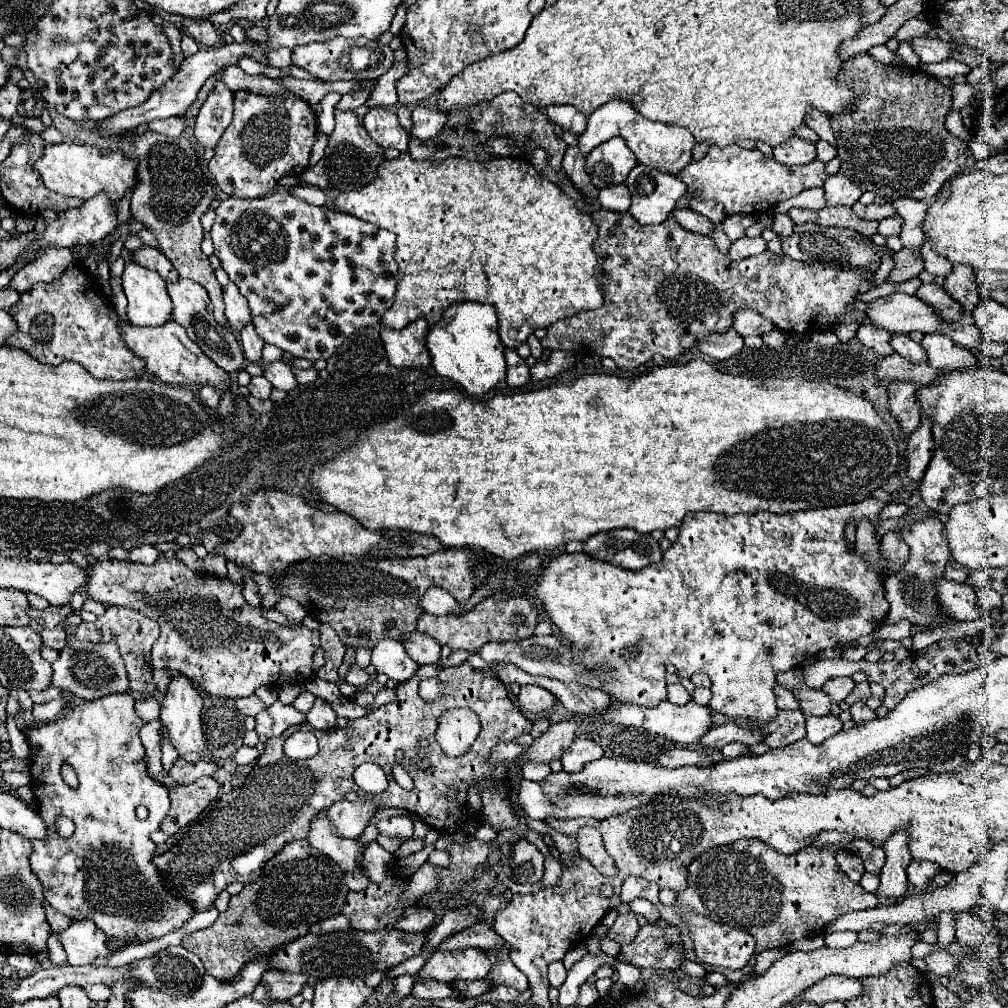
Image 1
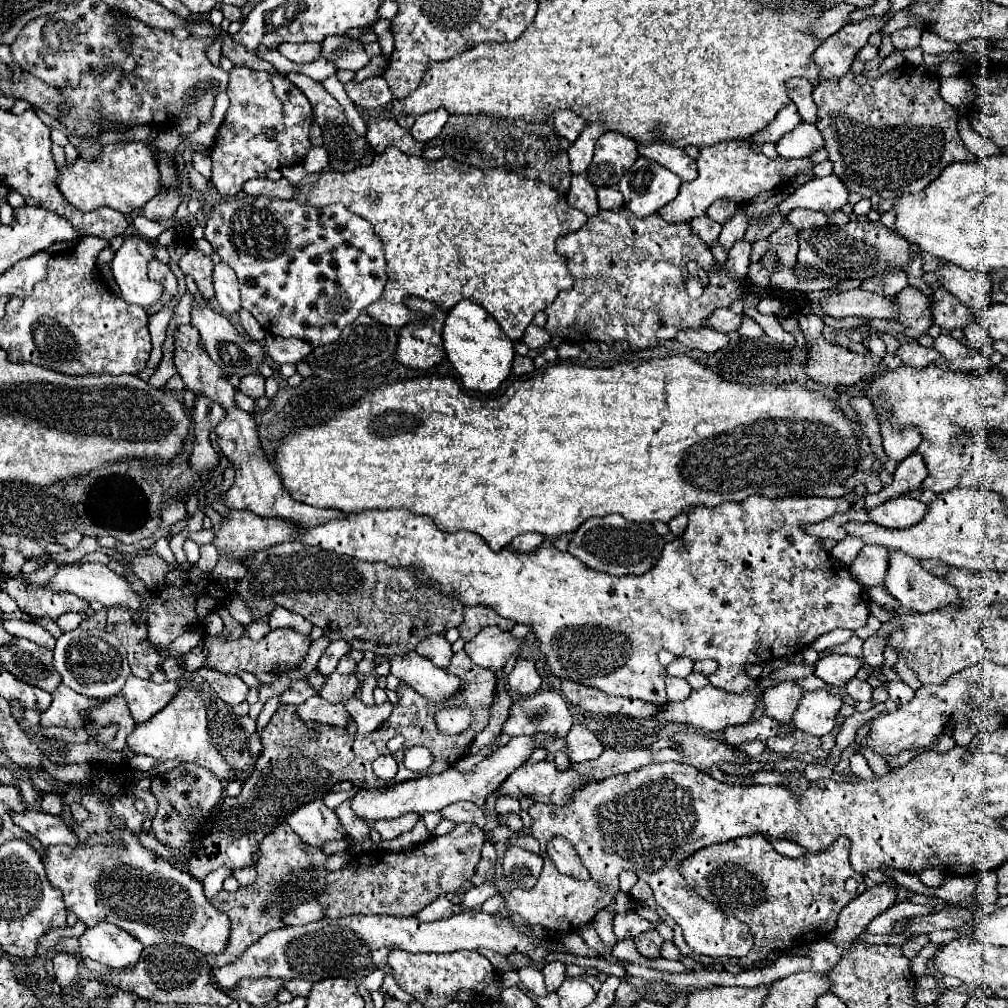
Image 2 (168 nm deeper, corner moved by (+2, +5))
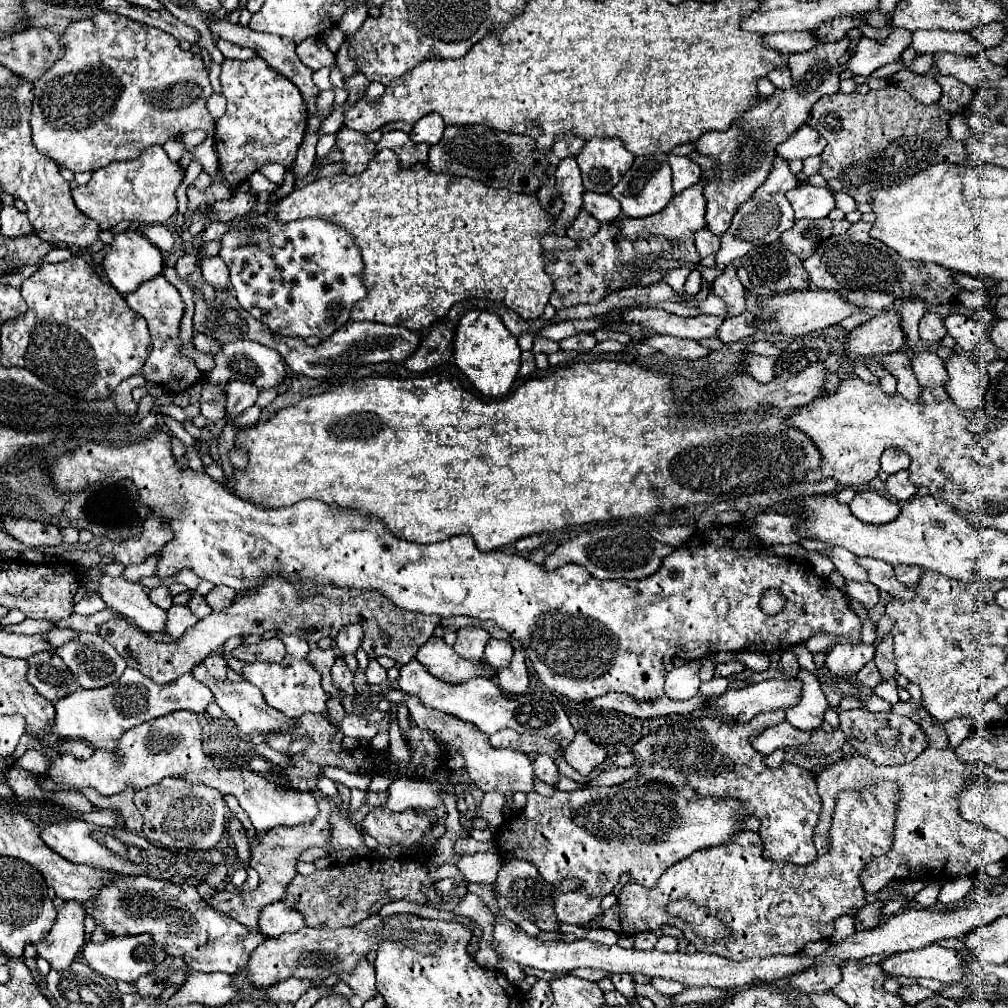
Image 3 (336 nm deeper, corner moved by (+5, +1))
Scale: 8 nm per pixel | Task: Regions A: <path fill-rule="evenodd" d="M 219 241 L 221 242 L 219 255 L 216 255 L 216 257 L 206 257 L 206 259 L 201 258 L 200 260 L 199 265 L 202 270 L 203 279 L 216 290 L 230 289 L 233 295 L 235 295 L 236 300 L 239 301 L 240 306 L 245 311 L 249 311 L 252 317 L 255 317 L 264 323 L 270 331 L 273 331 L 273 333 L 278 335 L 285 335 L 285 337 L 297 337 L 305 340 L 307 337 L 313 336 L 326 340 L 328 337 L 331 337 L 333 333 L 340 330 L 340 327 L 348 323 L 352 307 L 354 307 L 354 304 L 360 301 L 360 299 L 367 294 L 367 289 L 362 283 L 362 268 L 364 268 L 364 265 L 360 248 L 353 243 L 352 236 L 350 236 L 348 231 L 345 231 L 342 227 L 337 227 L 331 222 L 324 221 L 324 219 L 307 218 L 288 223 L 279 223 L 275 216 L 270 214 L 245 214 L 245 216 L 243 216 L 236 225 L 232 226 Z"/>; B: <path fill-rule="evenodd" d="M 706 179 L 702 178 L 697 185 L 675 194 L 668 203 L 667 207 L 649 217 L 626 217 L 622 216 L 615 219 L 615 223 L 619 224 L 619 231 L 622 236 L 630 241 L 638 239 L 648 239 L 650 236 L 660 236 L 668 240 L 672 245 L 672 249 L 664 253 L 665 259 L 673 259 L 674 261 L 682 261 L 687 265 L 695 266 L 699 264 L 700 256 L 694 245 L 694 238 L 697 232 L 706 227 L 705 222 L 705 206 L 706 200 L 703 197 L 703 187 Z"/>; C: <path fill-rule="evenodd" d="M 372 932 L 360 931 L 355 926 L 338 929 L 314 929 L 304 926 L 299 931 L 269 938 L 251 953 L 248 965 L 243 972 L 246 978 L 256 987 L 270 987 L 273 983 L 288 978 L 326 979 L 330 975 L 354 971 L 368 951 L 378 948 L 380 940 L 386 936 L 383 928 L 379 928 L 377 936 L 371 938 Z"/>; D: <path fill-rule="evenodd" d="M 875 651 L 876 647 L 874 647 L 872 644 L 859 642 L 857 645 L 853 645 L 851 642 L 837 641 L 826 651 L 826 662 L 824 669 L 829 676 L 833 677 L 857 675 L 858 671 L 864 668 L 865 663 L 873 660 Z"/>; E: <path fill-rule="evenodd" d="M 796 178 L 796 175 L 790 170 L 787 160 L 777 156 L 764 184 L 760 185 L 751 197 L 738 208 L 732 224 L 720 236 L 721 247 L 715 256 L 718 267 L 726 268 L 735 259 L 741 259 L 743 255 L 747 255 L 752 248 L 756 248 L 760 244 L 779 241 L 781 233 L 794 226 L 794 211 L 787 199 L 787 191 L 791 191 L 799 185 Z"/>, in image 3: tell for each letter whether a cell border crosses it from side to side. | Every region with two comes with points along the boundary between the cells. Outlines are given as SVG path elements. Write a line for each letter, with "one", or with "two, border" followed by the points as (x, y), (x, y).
A: two, border (219, 254), (219, 257), (228, 269), (228, 285), (230, 288)
B: one
C: one
D: one
E: one

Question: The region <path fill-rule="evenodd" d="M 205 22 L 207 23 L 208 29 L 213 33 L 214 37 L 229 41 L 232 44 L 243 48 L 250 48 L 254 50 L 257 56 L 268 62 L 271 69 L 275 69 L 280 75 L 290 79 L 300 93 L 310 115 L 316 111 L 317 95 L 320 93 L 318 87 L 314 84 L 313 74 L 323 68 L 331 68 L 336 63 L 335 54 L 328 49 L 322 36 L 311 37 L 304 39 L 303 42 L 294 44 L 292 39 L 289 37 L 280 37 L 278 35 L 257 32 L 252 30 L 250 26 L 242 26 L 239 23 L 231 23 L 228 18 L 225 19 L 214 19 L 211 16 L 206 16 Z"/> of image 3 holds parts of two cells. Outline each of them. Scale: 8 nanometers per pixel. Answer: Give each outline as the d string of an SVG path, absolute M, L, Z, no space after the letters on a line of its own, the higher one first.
M206 16L205 22L214 37L229 41L230 43L236 44L237 46L243 48L250 48L251 50L254 50L257 56L268 62L271 69L275 69L277 73L280 73L280 75L284 75L284 77L290 79L290 81L298 87L298 90L300 90L300 93L306 102L306 107L309 114L314 114L316 111L315 103L317 101L317 95L320 91L314 84L312 78L314 71L308 67L305 67L304 63L301 63L300 59L297 59L295 53L296 44L292 42L292 39L289 39L289 37L280 37L270 33L257 32L252 30L250 26L245 27L239 25L239 23L236 23L235 25L235 23L231 23L228 18L214 19L211 16Z
M322 36L304 39L295 47L297 59L304 63L305 67L316 72L323 68L331 68L336 63L335 54L328 49Z

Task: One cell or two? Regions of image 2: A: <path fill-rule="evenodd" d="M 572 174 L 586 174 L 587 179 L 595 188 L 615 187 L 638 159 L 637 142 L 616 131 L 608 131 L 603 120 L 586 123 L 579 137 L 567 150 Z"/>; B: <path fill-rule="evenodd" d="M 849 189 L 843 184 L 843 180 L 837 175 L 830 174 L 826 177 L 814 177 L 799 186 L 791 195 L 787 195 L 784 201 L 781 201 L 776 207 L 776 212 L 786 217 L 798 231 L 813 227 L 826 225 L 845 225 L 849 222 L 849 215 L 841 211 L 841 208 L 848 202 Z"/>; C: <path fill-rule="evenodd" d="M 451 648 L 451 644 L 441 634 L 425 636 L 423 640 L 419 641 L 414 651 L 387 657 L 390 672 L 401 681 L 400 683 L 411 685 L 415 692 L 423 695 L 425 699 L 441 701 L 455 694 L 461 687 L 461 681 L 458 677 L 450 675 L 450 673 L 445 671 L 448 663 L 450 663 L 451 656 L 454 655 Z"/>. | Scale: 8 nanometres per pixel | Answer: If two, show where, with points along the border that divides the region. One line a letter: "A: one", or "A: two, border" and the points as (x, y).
A: two, border (608, 132), (605, 132), (595, 142), (592, 158), (585, 169), (586, 173)
B: two, border (840, 209), (824, 211), (795, 207), (786, 216)
C: two, border (414, 651), (429, 660), (444, 670)

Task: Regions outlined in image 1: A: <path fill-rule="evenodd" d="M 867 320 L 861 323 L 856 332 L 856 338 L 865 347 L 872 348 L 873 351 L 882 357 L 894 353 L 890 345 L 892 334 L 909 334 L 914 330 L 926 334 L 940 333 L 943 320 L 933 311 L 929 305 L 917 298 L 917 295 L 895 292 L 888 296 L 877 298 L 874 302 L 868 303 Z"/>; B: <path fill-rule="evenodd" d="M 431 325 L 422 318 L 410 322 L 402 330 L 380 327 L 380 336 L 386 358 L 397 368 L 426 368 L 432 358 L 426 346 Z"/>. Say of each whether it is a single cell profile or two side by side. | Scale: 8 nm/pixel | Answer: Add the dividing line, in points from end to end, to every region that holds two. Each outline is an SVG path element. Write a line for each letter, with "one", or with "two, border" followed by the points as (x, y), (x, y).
A: two, border (867, 320), (882, 327), (891, 335)
B: one

